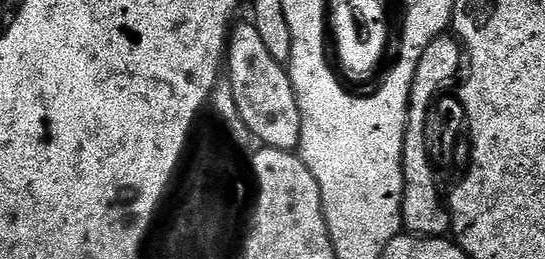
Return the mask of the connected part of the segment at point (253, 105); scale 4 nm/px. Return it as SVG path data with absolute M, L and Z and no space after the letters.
M238 22L231 27L224 64L232 82L236 107L253 139L267 148L294 152L300 142L300 106L296 102L296 90L290 81L289 71L280 62L276 62L276 58L272 58L272 53L266 49L264 41L260 39L260 30L256 30L254 23Z

